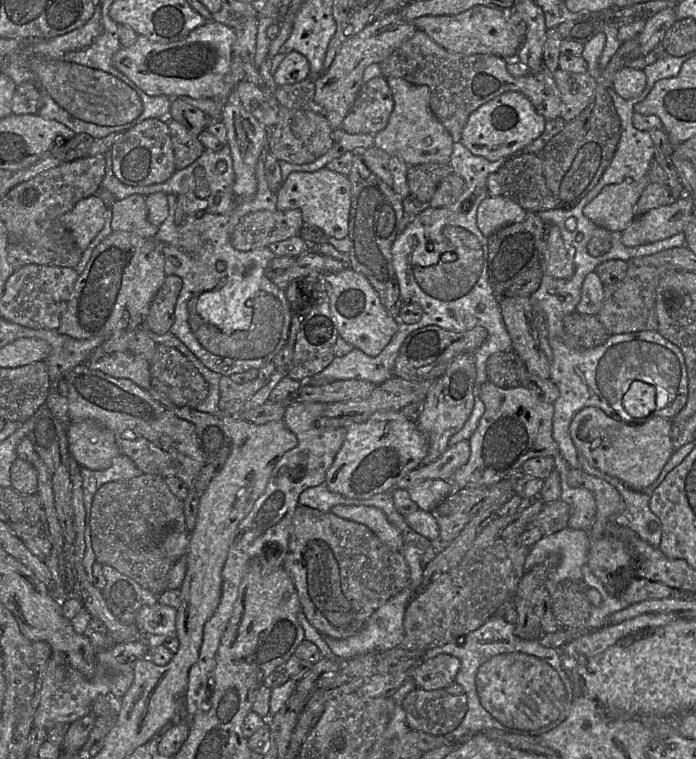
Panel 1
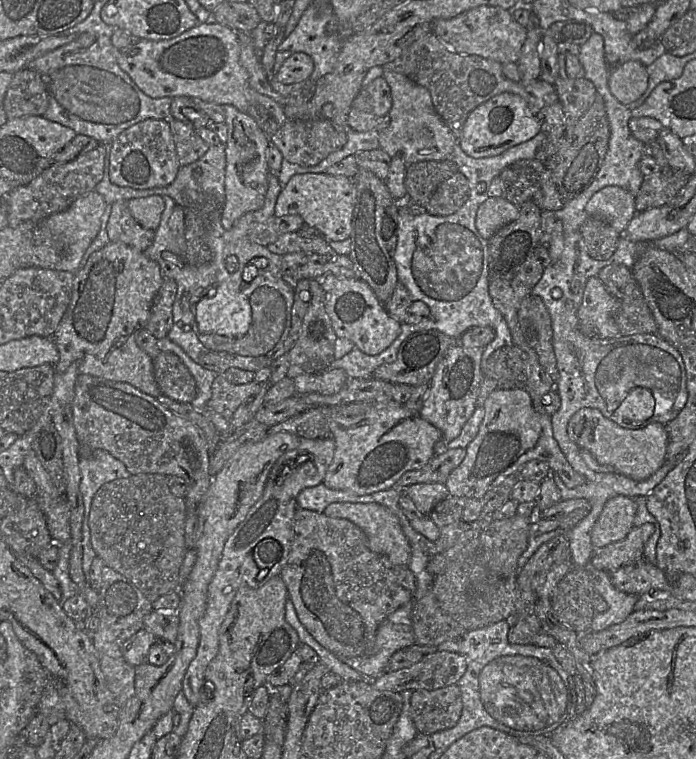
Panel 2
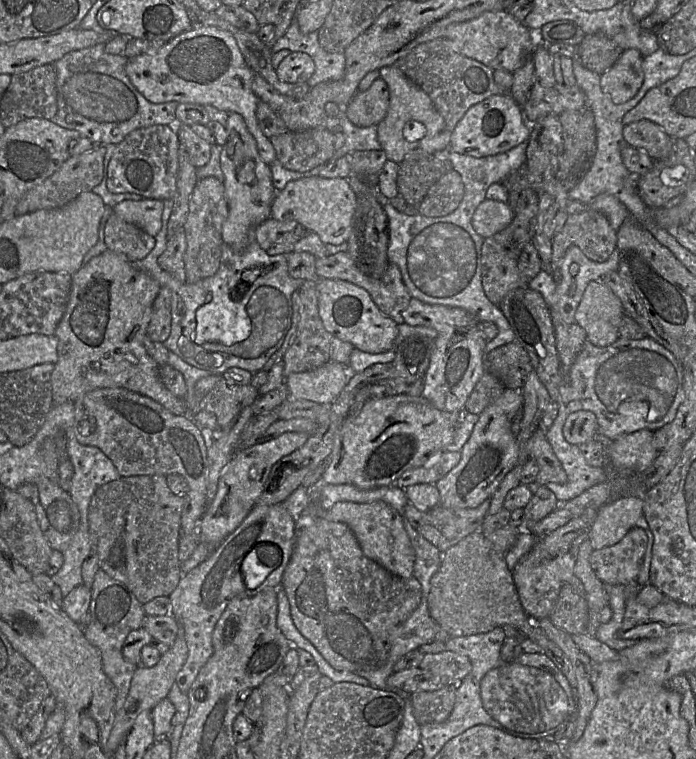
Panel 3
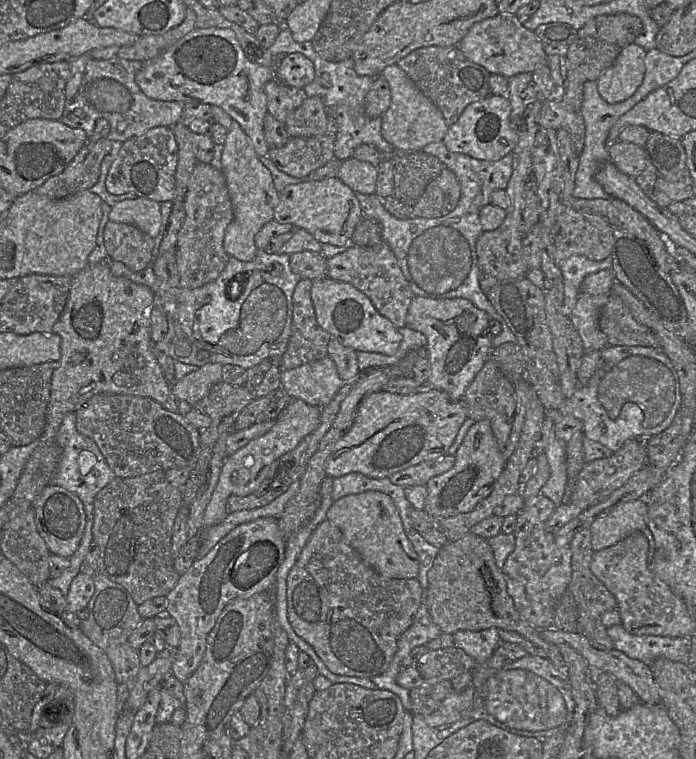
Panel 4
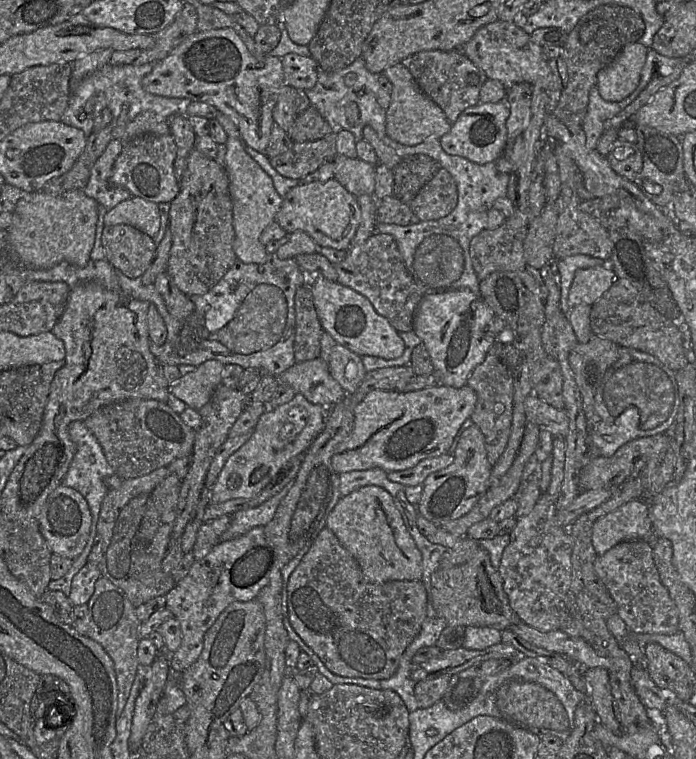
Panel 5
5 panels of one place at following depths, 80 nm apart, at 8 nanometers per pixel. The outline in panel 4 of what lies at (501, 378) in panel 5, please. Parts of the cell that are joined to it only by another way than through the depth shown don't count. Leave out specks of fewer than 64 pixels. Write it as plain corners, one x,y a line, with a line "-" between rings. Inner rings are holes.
487,359
481,370
466,388
461,400
466,408
467,417
475,422
480,420
489,421
499,448
504,450
509,439
515,411
514,383
501,372
492,360

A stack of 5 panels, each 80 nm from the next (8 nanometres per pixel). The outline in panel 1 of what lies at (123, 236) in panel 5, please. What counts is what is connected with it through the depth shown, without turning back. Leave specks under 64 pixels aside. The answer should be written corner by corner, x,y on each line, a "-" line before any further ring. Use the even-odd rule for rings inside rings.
133,194
117,200
111,211
113,232
130,232
148,239
156,237
159,227
148,220
146,196

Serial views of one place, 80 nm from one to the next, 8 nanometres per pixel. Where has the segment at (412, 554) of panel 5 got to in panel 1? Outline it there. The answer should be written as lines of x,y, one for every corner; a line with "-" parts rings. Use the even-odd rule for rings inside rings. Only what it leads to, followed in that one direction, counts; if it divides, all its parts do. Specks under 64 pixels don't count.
337,505
334,506
330,512
336,517
366,526
385,545
402,554
402,535
397,528
390,524
380,509
363,505

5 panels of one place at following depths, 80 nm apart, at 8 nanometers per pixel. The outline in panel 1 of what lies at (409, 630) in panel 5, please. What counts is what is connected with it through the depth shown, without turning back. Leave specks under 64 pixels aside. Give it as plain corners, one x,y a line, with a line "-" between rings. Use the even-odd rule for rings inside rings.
298,505
293,518
291,533
288,545
288,552
284,559
283,568
290,574
297,590
301,602
302,611
307,620
316,628
323,637
335,639
345,639
358,633
365,625
370,616
385,602
401,592
410,584
410,570
403,555
385,545
370,529
366,526
336,517
331,512
323,513
316,509

